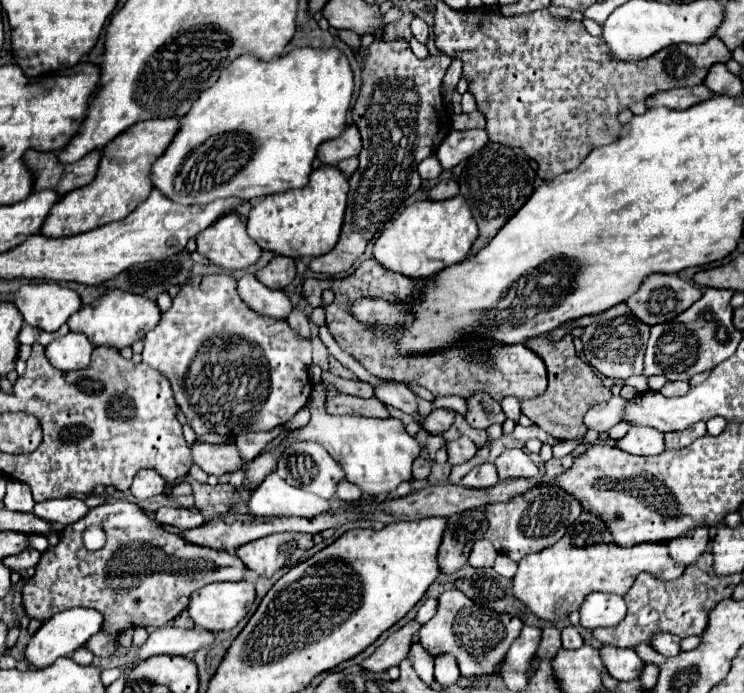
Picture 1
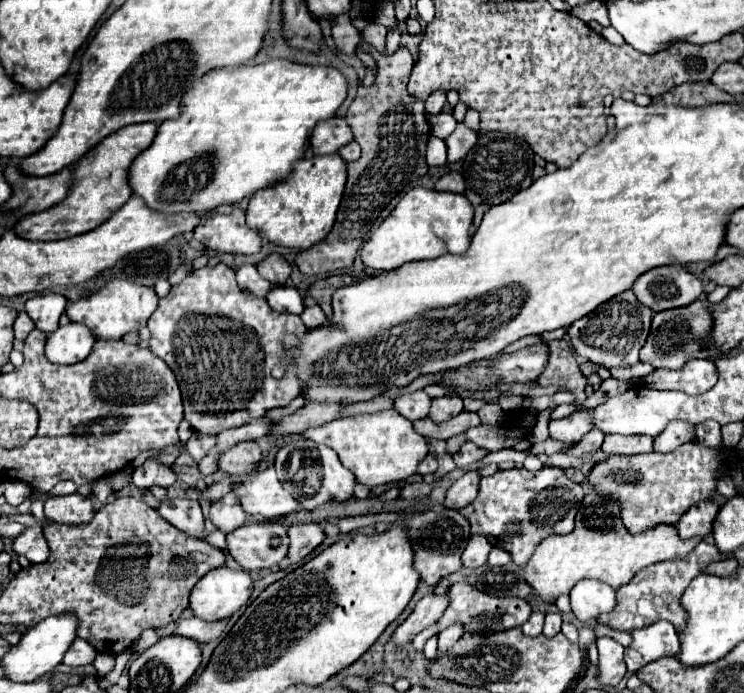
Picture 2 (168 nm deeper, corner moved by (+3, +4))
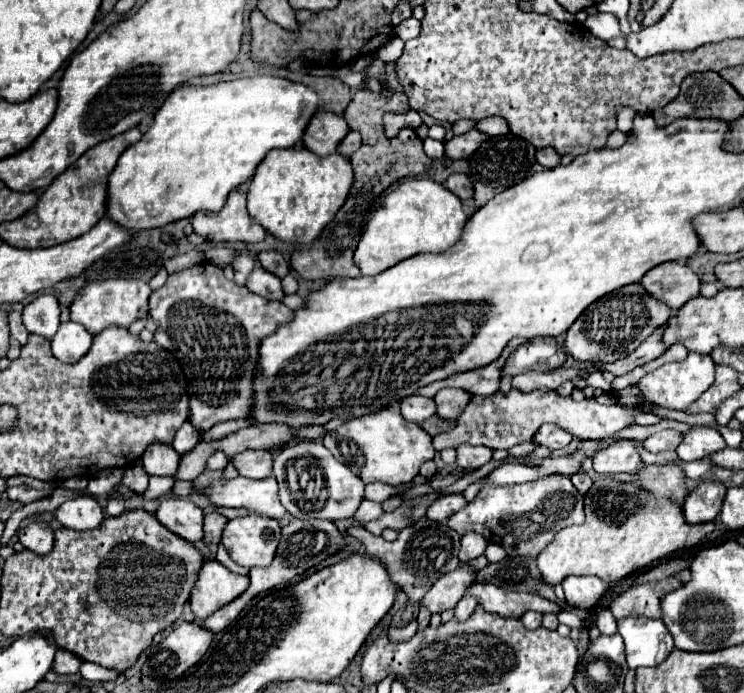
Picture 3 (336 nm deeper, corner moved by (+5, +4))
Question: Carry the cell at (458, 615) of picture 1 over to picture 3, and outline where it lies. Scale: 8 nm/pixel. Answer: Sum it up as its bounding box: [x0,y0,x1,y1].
[467,584,563,618]

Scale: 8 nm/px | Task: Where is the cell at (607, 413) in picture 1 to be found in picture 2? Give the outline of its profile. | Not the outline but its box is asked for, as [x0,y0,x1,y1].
[549,410,593,442]

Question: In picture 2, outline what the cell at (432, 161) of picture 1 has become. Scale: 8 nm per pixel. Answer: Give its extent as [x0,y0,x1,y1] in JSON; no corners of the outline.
[427,136,447,166]

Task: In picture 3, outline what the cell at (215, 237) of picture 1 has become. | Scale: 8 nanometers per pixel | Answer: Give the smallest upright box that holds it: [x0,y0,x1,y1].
[193,190,265,242]

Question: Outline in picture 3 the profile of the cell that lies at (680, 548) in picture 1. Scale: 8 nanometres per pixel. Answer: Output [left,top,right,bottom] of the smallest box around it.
[683,482,725,524]

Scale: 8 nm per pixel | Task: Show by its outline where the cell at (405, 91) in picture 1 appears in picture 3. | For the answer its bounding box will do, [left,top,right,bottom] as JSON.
[291,86,433,280]

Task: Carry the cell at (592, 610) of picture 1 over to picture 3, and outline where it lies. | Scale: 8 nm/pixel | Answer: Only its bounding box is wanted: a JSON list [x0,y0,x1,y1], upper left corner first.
[561,576,607,610]

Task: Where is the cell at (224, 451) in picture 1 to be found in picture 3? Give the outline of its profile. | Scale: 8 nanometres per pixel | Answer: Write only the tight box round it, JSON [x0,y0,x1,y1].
[231,450,273,480]

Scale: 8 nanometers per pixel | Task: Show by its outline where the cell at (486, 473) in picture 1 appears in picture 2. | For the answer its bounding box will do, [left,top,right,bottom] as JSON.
[445,470,479,508]

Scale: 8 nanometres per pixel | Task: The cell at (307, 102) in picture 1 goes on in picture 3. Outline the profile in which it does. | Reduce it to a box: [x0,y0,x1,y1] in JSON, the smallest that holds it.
[107,76,317,232]

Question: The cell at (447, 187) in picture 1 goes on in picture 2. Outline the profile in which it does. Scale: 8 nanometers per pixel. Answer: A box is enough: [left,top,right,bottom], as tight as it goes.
[435,172,465,192]

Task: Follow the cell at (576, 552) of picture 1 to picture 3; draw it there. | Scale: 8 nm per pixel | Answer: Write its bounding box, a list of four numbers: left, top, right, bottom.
[537,478,715,586]

